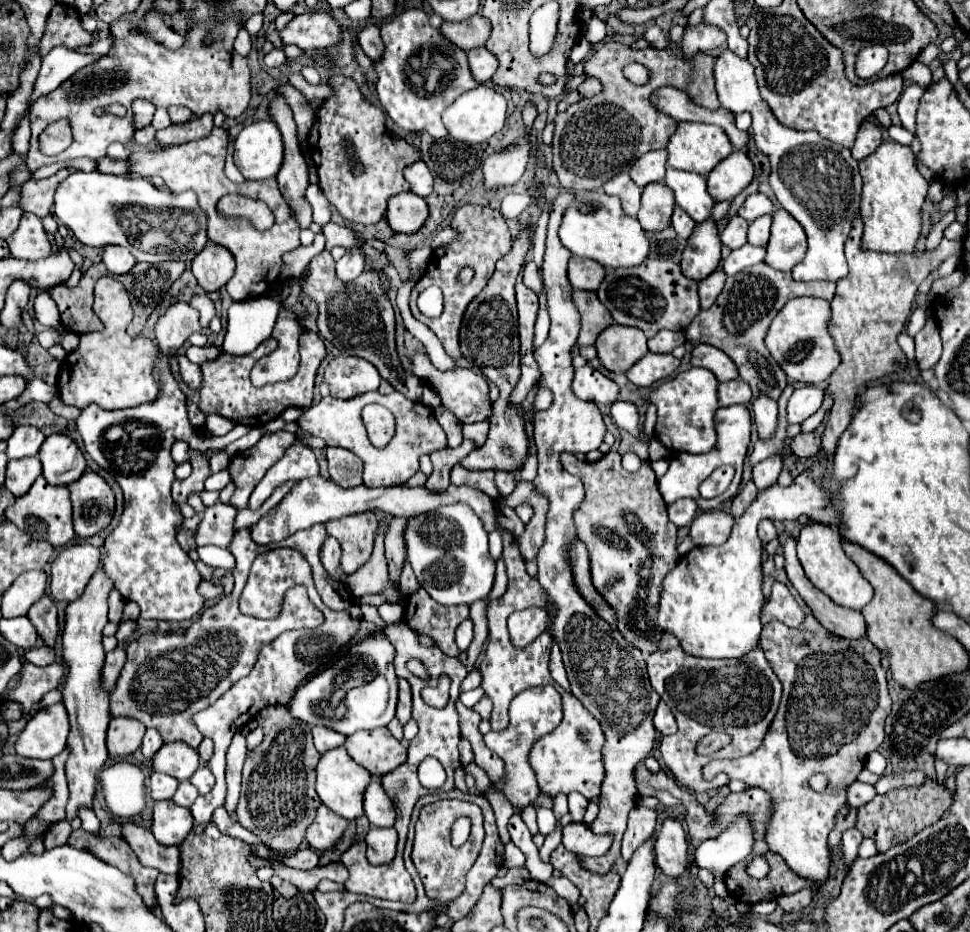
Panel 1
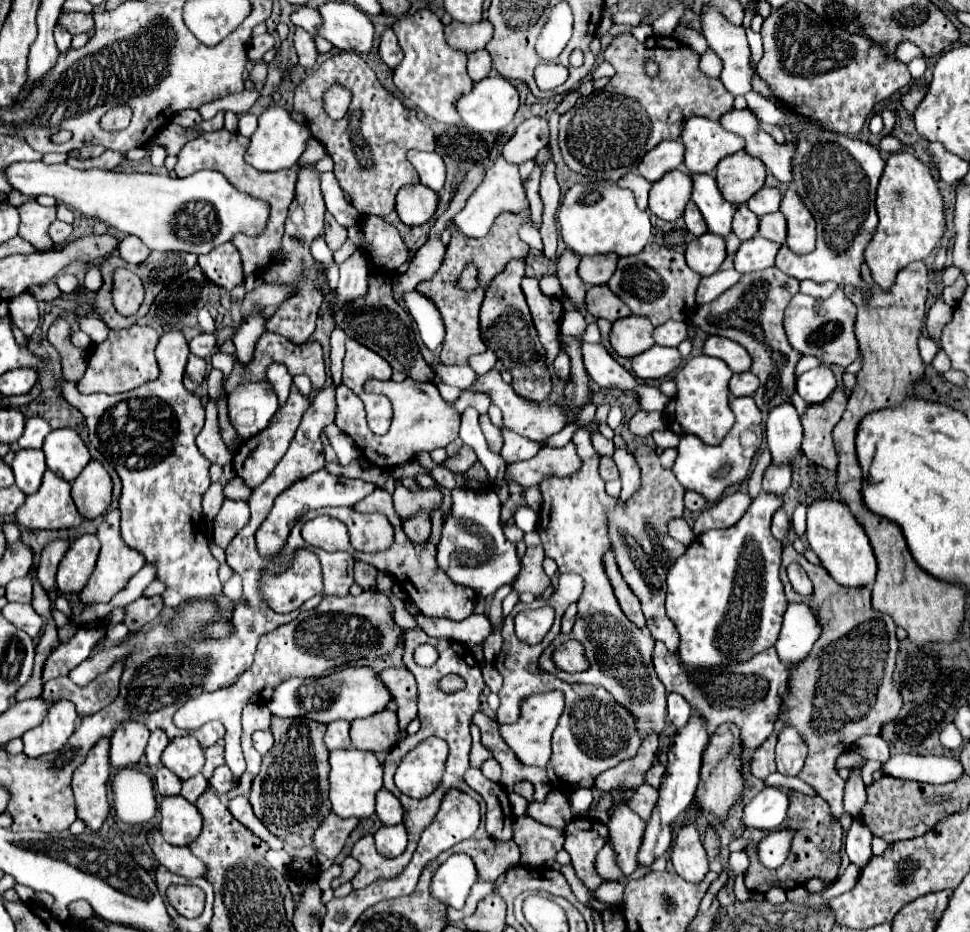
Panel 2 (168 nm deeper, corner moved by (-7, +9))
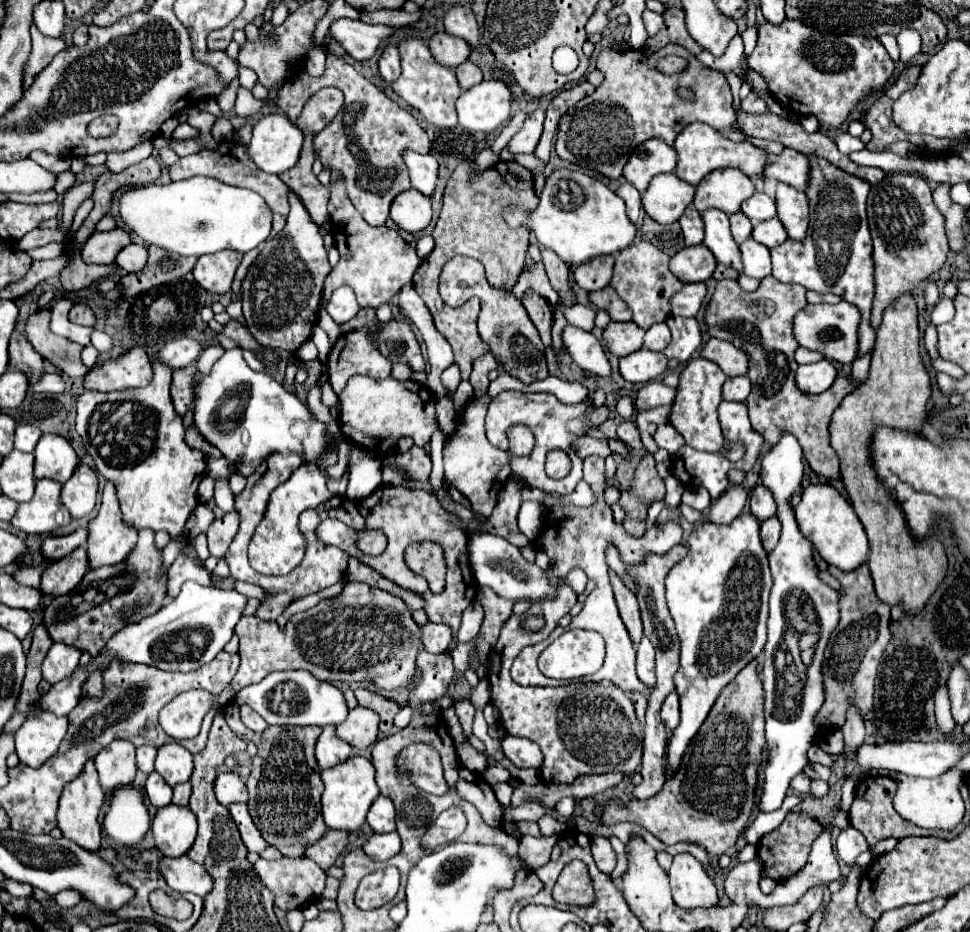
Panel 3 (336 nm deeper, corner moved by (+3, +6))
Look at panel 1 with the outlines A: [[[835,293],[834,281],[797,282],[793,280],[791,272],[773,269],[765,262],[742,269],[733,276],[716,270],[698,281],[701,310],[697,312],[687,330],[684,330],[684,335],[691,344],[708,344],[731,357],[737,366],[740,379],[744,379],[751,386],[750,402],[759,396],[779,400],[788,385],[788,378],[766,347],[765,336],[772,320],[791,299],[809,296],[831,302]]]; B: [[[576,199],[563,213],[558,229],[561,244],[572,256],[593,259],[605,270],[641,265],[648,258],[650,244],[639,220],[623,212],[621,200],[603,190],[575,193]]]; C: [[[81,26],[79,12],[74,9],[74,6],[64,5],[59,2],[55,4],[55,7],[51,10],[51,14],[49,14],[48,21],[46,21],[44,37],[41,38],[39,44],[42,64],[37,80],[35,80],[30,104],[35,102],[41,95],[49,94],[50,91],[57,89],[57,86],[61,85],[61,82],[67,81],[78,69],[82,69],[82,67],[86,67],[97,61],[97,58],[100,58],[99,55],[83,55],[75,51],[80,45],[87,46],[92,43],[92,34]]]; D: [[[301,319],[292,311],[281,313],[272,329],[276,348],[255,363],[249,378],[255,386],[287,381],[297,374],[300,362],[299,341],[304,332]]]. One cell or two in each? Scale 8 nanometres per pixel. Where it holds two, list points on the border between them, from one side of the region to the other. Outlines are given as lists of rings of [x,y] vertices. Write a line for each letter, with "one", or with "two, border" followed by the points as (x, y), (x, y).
A: two, border (727, 275), (714, 301), (707, 308), (701, 310)
B: one
C: two, border (74, 50), (64, 45), (58, 45), (53, 46), (42, 56)
D: one

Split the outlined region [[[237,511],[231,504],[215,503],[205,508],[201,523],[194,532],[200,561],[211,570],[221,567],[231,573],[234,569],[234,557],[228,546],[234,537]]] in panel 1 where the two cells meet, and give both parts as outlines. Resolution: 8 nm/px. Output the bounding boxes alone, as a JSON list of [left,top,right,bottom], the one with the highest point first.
[[194,502,237,548],[196,546,234,573]]

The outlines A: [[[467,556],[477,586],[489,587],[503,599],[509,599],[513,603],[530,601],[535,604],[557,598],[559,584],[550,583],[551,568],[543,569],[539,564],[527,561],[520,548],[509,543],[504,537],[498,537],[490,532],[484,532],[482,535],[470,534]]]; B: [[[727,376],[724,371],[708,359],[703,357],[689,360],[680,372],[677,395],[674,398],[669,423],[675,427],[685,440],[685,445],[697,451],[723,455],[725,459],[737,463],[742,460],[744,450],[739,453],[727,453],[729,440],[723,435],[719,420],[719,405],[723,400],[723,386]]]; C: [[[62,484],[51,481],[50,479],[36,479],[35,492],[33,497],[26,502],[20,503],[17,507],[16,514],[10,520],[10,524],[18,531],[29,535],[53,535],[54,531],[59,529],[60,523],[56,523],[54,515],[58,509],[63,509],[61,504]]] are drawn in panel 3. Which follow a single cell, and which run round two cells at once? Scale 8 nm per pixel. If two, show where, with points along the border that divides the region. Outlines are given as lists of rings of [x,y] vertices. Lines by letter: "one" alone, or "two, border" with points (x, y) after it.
A: one
B: one
C: one

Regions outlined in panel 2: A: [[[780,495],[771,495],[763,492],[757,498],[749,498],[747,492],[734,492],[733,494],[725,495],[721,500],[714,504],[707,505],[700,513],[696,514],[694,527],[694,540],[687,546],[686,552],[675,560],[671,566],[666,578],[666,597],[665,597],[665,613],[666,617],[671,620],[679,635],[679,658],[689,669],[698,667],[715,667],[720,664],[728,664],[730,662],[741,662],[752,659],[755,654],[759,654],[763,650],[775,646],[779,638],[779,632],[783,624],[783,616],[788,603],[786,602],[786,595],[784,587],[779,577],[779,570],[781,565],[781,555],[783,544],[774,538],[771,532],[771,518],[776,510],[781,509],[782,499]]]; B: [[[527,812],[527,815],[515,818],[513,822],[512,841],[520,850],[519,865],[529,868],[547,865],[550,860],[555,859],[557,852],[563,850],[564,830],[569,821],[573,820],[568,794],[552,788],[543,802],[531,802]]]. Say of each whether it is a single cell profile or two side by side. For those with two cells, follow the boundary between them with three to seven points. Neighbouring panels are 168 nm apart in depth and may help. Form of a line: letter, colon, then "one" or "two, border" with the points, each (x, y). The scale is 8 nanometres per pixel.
A: two, border (751, 499), (747, 509), (731, 526), (708, 529), (695, 536)
B: two, border (526, 815), (529, 815), (539, 823), (563, 831)

